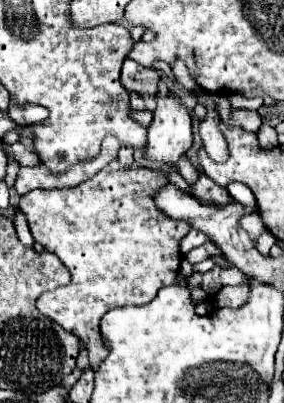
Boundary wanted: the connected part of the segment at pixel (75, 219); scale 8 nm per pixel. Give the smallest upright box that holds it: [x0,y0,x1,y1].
[20,161,190,369]

